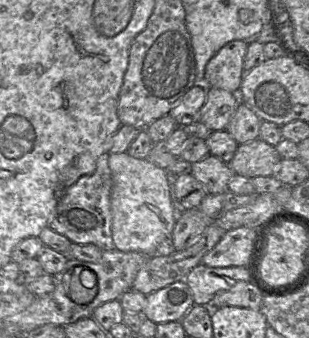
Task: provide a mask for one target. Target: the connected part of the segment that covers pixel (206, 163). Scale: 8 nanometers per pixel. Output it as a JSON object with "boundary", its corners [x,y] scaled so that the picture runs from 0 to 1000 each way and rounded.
{"boundary":[[[673,456],[621,485],[618,518],[660,550],[670,574],[718,574],[738,565],[757,512],[738,485]]]}

